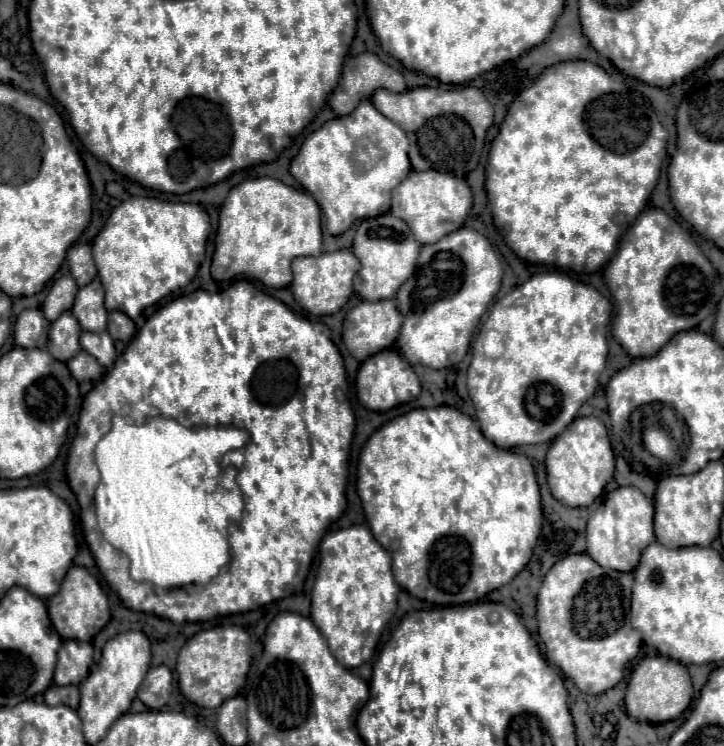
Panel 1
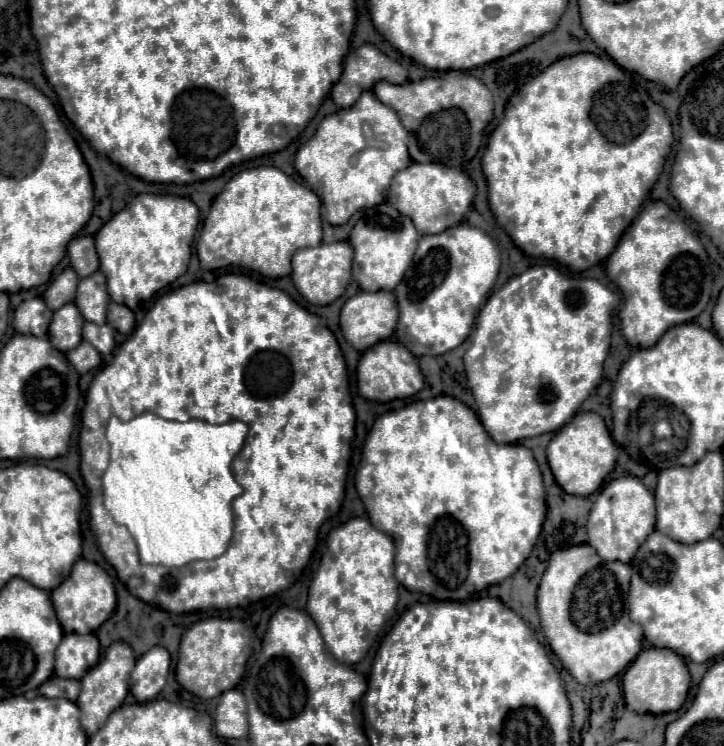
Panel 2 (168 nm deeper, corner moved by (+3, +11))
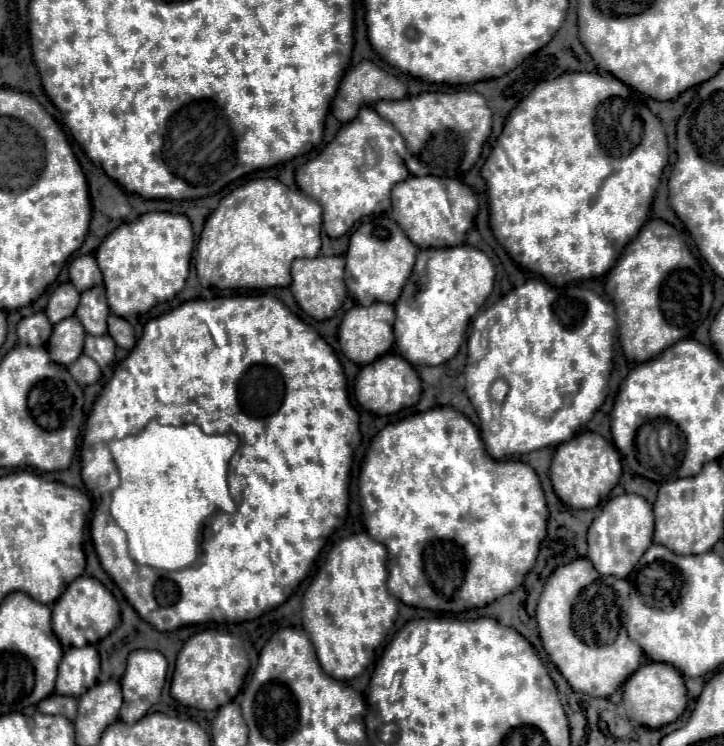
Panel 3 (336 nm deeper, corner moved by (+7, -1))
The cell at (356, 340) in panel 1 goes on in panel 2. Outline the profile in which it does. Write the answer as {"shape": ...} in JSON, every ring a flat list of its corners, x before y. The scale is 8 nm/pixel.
{"shape":[[358,292,356,296,348,298,340,312,340,328,346,342,356,348,358,352,368,350,372,344,380,340,388,340,396,328,398,308,394,292]]}

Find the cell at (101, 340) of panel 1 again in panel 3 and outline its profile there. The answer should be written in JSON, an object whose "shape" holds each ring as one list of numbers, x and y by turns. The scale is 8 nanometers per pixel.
{"shape":[[106,334,106,336,86,336,86,344,84,344,84,354,94,358,98,362,100,368,106,368,112,360,114,360,114,352,116,352,116,344,114,340]]}

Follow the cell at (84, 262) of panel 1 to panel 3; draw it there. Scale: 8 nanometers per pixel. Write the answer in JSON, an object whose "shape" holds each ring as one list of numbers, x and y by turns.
{"shape":[[92,254,74,258,74,262,70,264,70,282,80,292,84,292,88,288,94,288,96,284,102,284,102,272,100,272]]}

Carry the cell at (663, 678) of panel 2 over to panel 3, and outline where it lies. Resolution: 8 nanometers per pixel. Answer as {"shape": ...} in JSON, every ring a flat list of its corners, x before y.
{"shape":[[646,662,626,680,622,704,624,704,624,708,628,708,626,716,632,722,638,722,648,728,660,728,660,726,672,724,682,716,682,712,686,710,686,704,688,704,684,676,680,672,676,672,676,668,672,668,670,664]]}

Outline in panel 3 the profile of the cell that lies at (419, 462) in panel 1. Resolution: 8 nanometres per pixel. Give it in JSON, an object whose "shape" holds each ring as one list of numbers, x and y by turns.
{"shape":[[432,408,422,414,412,414,396,424,388,424,384,430,380,430,372,444,368,446,364,464,362,464,362,482,360,484,360,504,362,504,362,514,366,522,368,534,380,542,388,544,387,568,388,568,388,592,402,600,408,606,416,608,428,608,428,610,446,610,446,612,462,612,470,608,482,608,504,594,512,592,524,582,524,576,530,572,530,568,536,562,536,556,540,552,540,542,546,536,546,520,548,520,548,508,546,508,546,498,538,480,538,474,524,462,518,460,506,460,499,462,492,456,486,454,484,442,478,434,478,428,460,412,454,408]]}

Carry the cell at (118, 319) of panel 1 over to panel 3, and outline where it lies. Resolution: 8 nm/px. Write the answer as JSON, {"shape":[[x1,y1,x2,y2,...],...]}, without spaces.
{"shape":[[110,314,108,316,108,332,120,348,126,348,126,350,134,348,136,334,134,334,134,328,124,318]]}

